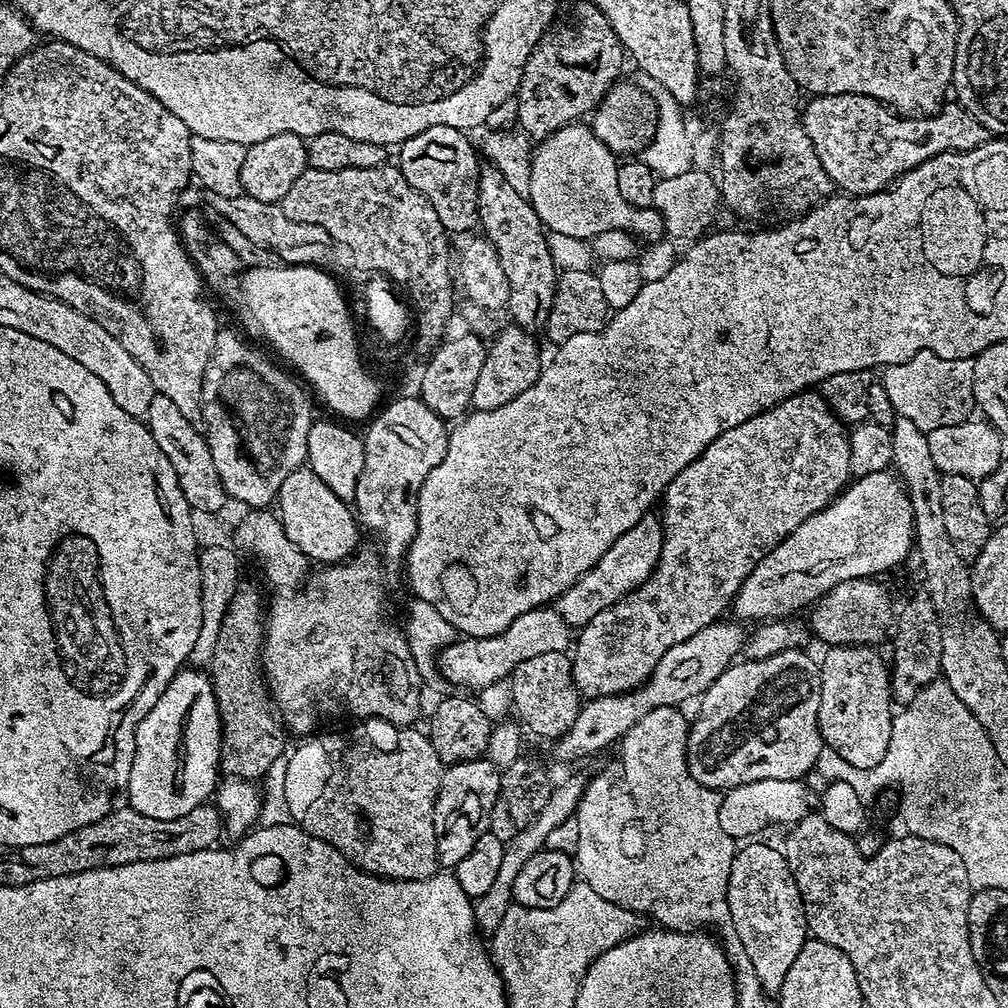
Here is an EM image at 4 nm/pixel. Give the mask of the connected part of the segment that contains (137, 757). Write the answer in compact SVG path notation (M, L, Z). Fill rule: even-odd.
M188 666L177 672L168 689L162 694L162 698L158 698L158 702L154 702L154 710L150 710L150 714L146 714L146 718L142 718L142 722L138 726L136 731L136 753L134 754L134 762L130 766L130 778L126 789L126 797L128 796L128 800L126 800L127 807L134 809L138 814L146 814L146 818L158 818L159 820L182 818L182 814L190 814L190 810L209 803L210 797L218 787L219 767L220 715L218 714L218 706L216 705L214 690L212 689L212 677L207 671L197 670L195 667Z

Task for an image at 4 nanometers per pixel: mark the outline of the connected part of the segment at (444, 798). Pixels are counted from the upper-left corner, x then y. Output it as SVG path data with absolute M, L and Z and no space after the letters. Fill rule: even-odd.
M487 758L449 764L444 769L438 799L434 802L434 846L436 862L441 869L455 870L458 862L474 850L480 833L496 800L500 799L500 772Z

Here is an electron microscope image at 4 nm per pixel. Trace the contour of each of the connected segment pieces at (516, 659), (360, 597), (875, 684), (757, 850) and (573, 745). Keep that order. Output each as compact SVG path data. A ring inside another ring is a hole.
M555 607L535 608L514 620L505 632L497 636L487 636L481 640L460 638L440 656L440 668L452 680L465 684L468 688L484 688L487 684L496 684L499 680L507 681L526 658L535 658L537 654L568 652L574 644L574 628L566 622Z
M360 555L325 567L320 581L309 583L301 596L293 600L276 596L269 608L267 605L268 625L262 628L258 660L261 665L268 664L266 688L272 691L277 706L288 712L284 716L285 722L294 731L304 732L300 734L308 734L315 729L312 727L316 720L311 710L304 707L316 704L320 699L345 704L354 715L360 716L356 718L385 720L397 726L415 725L420 716L420 668L408 644L409 637L403 627L400 629L384 620L384 584L380 581L380 568L374 557Z
M842 644L827 649L824 660L820 665L820 705L818 706L818 726L820 739L828 744L852 767L852 770L873 768L882 762L886 750L890 746L892 733L892 718L894 715L894 701L892 698L892 681L890 668L882 657L876 653L877 649L863 644Z
M758 841L745 843L745 847L735 853L728 880L727 902L736 936L742 941L764 992L774 996L779 993L787 970L794 964L810 933L804 903L783 851Z
M717 622L706 626L698 630L694 638L686 638L686 642L678 642L678 646L670 646L670 650L662 656L662 662L658 662L658 666L652 671L652 676L640 688L632 692L624 692L620 696L599 696L581 703L578 718L574 718L574 726L570 726L570 730L566 730L555 741L557 754L564 760L576 760L579 756L592 756L612 743L615 745L642 717L650 714L655 708L684 706L687 700L695 701L703 696L708 687L728 669L729 664L733 663L737 657L735 654L738 654L744 647L746 632L739 628L741 625L724 623Z

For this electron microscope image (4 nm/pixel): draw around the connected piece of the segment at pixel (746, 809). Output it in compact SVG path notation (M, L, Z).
M763 779L727 789L720 799L718 812L722 832L735 840L748 840L772 824L780 824L788 819L796 823L811 811L808 792L803 784L801 779Z

